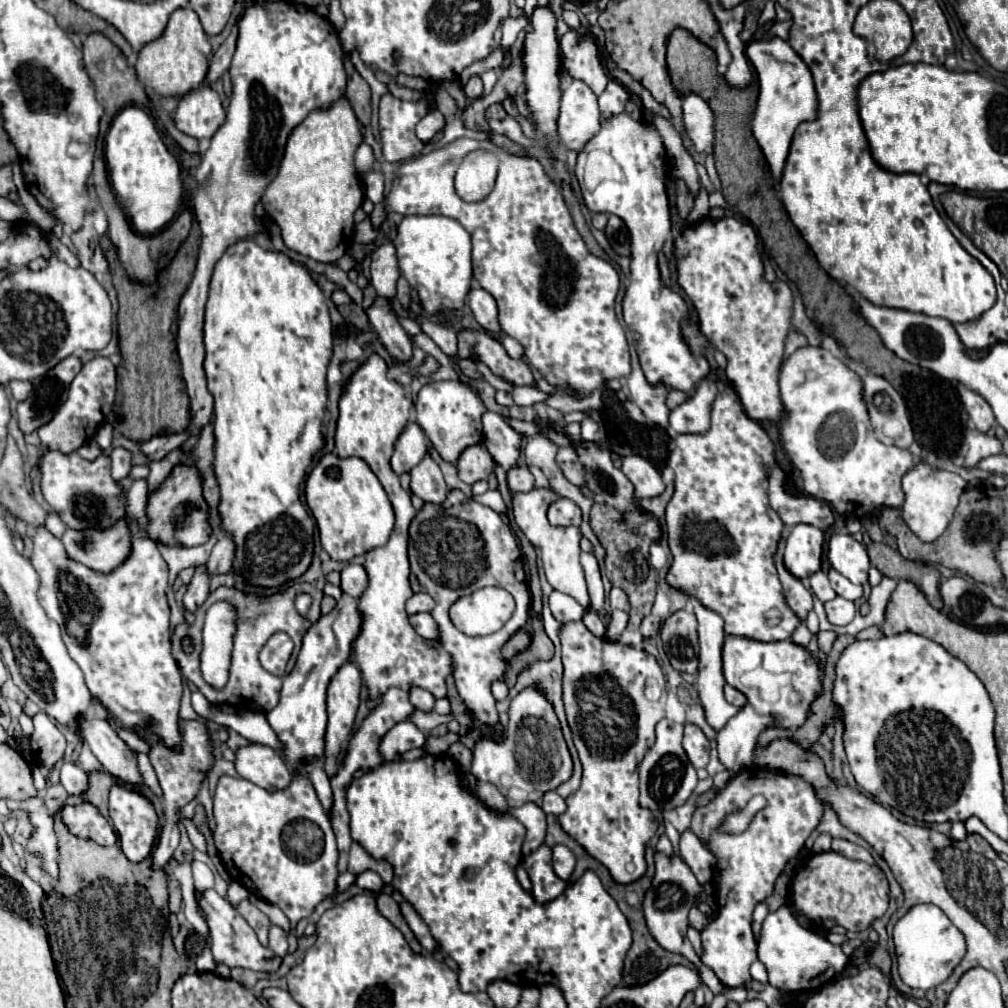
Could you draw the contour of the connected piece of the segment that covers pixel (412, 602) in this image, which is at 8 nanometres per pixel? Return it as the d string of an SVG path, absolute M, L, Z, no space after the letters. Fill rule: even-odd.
M419 592L419 594L413 594L409 600L407 600L407 612L409 614L417 614L417 612L431 612L435 606L435 600L425 594L425 592Z

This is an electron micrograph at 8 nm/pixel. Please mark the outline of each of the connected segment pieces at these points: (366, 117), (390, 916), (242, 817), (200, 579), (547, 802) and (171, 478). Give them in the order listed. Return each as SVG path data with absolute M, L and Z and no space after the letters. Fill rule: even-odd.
M349 54L345 56L345 70L347 70L347 90L345 96L349 98L359 122L363 126L369 124L371 120L371 90L369 84L359 76L359 72L355 70Z
M381 894L381 896L377 898L377 908L379 908L381 916L385 916L385 918L387 918L387 920L389 920L389 922L391 922L391 924L405 936L405 940L407 940L407 944L411 946L411 950L413 950L415 954L421 954L423 948L421 948L421 944L415 940L415 936L413 936L413 932L409 930L407 922L403 920L397 902L395 902L389 894Z
M301 770L293 772L293 780L285 790L275 792L269 792L239 776L221 776L213 802L213 814L217 822L217 828L213 832L217 842L215 846L233 880L241 882L263 900L279 906L293 924L297 924L297 920L301 918L311 916L321 900L335 894L339 860L335 836L329 816L313 790L313 784ZM299 818L313 820L313 824L323 830L323 852L317 860L295 862L283 852L281 830L287 822Z
M201 564L201 566L195 568L193 580L191 580L191 584L187 586L187 592L185 592L185 598L183 598L185 610L195 612L197 606L201 606L201 604L207 600L207 596L209 596L209 586L211 586L211 574L207 572L207 566Z
M545 792L541 808L545 810L545 814L559 816L559 814L563 814L567 810L567 804L565 804L565 800L557 792Z
M175 464L171 474L149 492L147 498L145 536L163 546L197 546L211 536L209 504L203 496L203 476L195 464Z

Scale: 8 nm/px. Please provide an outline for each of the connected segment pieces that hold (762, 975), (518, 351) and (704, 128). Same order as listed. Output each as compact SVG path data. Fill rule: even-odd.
M759 960L755 961L750 967L750 974L754 980L768 984L767 970L762 962Z
M503 336L503 338L501 338L501 342L503 342L503 346L505 346L505 350L507 350L507 354L509 354L511 358L523 358L525 350L523 350L523 346L521 346L515 338Z
M695 92L683 94L683 120L695 150L697 152L709 150L709 146L713 144L715 118L713 118L713 110L699 94Z

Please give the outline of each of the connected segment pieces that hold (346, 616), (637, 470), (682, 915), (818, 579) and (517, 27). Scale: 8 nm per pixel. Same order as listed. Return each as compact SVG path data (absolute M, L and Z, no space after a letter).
M343 594L337 600L337 606L321 616L305 634L301 652L297 656L297 664L291 670L291 674L283 680L283 690L279 704L266 712L267 722L277 732L277 736L283 742L283 758L287 762L299 764L305 756L319 756L323 754L323 736L325 736L325 724L327 724L327 712L325 712L325 690L331 680L331 676L343 666L343 662L351 654L351 644L357 636L357 630L361 626L361 618L357 614L357 600Z
M631 454L623 458L623 474L633 482L637 498L655 498L665 490L661 474L645 458Z
M655 852L655 878L651 882L651 888L647 890L645 894L645 900L643 900L643 914L645 914L645 920L647 920L647 928L651 932L651 936L669 952L675 952L675 954L681 954L685 956L701 974L703 982L713 990L713 994L719 994L723 990L723 984L719 982L719 978L701 962L701 958L695 954L689 938L687 938L687 928L689 928L689 920L687 920L687 914L689 910L693 908L693 902L695 898L705 892L703 886L699 886L699 882L695 880L691 868L683 862L683 858L679 854L663 854L663 852Z
M815 572L815 574L811 576L811 590L813 590L813 594L815 594L821 602L833 600L833 598L837 596L837 594L835 594L835 590L831 588L831 584L829 584L827 576L825 576L823 572Z
M523 16L523 18L507 18L505 22L503 22L503 38L501 38L501 48L503 50L509 50L511 46L513 46L513 42L517 40L517 34L521 32L521 30L525 30L527 28L527 16Z

